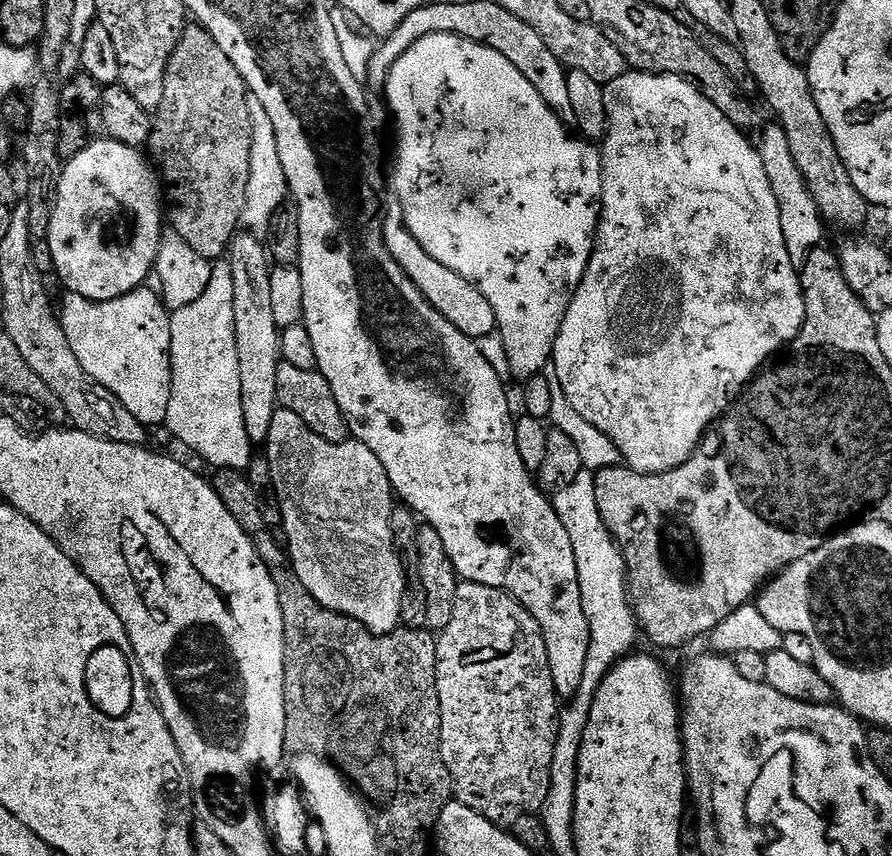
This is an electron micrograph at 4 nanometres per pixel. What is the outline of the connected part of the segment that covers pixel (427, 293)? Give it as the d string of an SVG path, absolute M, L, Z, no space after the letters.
M399 211L392 212L389 216L385 215L383 222L384 241L386 250L390 250L390 258L394 258L398 266L402 266L406 278L410 278L410 282L414 282L414 286L422 290L426 302L430 302L430 306L434 306L434 310L438 310L438 314L442 314L446 322L458 326L462 334L466 334L474 341L497 331L494 310L490 302L486 302L486 298L482 298L479 290L470 282L466 282L462 274L454 274L454 270L442 266L442 262L434 262L434 258L430 258L430 254L426 254L426 250L422 250L420 243L410 234L410 230L404 225L404 217Z

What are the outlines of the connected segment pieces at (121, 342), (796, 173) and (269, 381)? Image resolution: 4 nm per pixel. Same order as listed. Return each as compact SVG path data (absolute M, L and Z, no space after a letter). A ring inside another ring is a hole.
M141 286L135 292L127 292L122 298L97 301L87 300L78 294L68 292L65 295L65 300L61 304L59 301L58 304L60 325L64 327L64 333L70 342L70 350L74 350L74 358L78 358L78 362L82 362L82 370L86 370L86 374L94 383L102 385L106 390L110 390L110 394L114 394L114 398L118 398L118 402L122 402L122 406L126 406L126 410L130 410L130 414L134 414L134 418L138 418L138 422L142 422L146 426L153 426L152 424L163 425L167 421L170 394L172 393L172 343L170 342L170 326L172 322L168 309L164 307L163 299L153 289L152 292L148 289L148 286Z
M772 122L761 134L758 151L762 166L766 166L766 178L770 178L770 190L774 190L774 198L778 198L782 238L786 238L786 250L790 250L790 258L799 266L814 249L821 247L823 240L820 239L824 236L826 221L820 215L818 206L802 178L802 170L798 170L798 162L794 162L794 154L790 154L790 141L787 140L786 130L780 123Z
M237 234L233 236L226 253L226 262L232 271L234 284L234 338L238 346L238 378L242 378L242 418L246 422L246 434L253 445L260 446L267 441L270 434L270 422L274 422L277 410L278 370L282 363L280 354L280 333L270 304L270 257L261 241L255 235Z

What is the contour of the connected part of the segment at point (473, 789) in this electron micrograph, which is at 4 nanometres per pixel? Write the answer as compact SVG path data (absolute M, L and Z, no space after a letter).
M467 582L457 583L452 617L444 631L439 633L436 642L436 689L440 703L440 757L452 776L459 803L470 806L470 810L482 814L497 826L511 826L518 818L539 813L544 807L552 781L552 763L558 731L558 697L550 674L550 662L546 658L546 642L536 619L511 594L503 592L501 588Z

